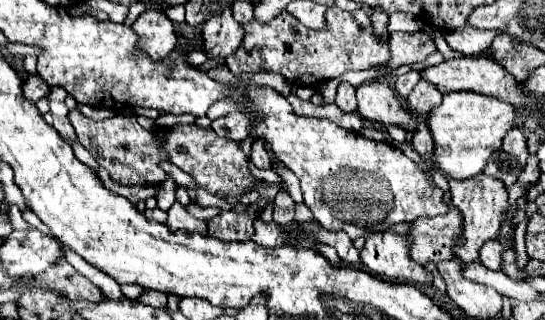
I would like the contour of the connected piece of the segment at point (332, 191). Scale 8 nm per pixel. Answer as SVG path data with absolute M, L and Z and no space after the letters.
M254 86L246 94L250 102L260 106L262 116L250 134L262 138L276 160L300 178L304 202L326 230L344 230L356 240L358 236L370 236L400 222L448 212L442 188L430 182L422 168L398 148L372 142L330 120L296 116L288 100L272 88Z

